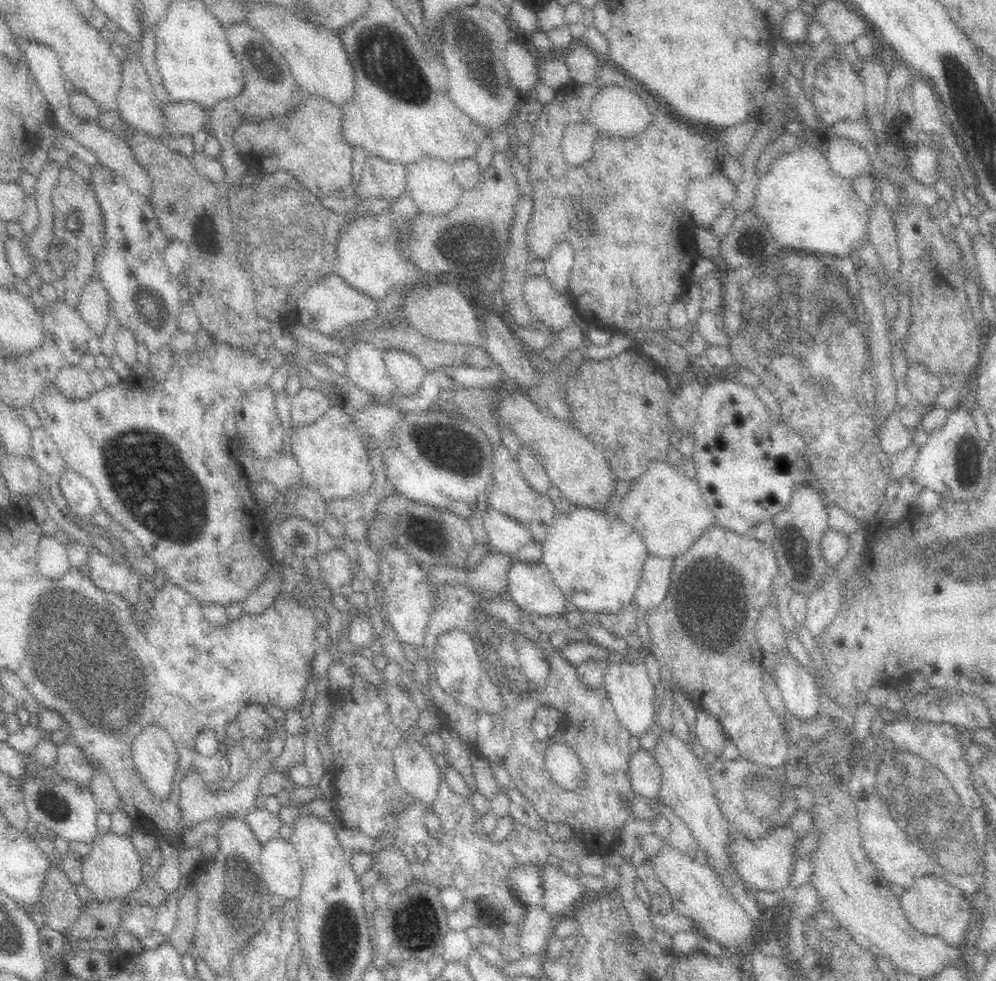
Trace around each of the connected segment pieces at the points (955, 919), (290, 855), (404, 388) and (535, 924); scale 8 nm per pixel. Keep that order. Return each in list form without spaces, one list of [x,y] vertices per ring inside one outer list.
[[[939,875],[916,878],[914,884],[899,896],[899,906],[916,931],[927,937],[942,938],[948,946],[958,946],[962,938],[966,940],[968,928],[974,924],[974,920],[970,920],[974,913],[962,892],[956,886],[946,884]]]
[[[282,836],[261,846],[261,879],[274,899],[293,901],[301,890],[301,867],[296,850]]]
[[[392,347],[383,349],[383,362],[401,399],[419,391],[426,371],[418,358],[404,349]]]
[[[544,907],[528,909],[519,925],[518,945],[520,958],[542,957],[552,935],[556,918],[553,918]]]

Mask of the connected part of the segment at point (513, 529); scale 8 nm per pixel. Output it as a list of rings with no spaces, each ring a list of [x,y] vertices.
[[[488,506],[483,518],[484,542],[488,553],[516,554],[533,541],[530,529],[503,512]]]

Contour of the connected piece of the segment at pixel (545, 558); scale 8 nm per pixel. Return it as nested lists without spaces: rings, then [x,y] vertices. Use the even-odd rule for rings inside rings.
[[[577,507],[576,510],[555,519],[541,545],[541,561],[547,566],[566,602],[572,603],[576,610],[593,619],[599,614],[619,613],[634,602],[646,562],[646,548],[640,534],[626,522],[612,518],[612,515],[606,515],[602,510]]]

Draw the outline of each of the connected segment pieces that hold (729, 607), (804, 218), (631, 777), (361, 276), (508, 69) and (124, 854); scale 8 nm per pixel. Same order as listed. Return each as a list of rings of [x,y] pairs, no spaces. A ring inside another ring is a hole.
[[[715,523],[693,542],[684,556],[674,562],[668,598],[660,606],[645,612],[644,619],[652,637],[652,655],[660,667],[654,677],[658,686],[664,690],[672,686],[685,686],[696,707],[707,710],[721,720],[724,734],[739,750],[739,758],[771,768],[781,767],[789,745],[781,721],[773,713],[762,690],[763,650],[754,636],[754,622],[762,608],[777,598],[776,591],[781,584],[778,572],[780,570],[771,544],[760,542],[749,534],[740,535]]]
[[[808,137],[803,140],[800,148],[784,151],[774,158],[764,174],[757,172],[753,204],[749,210],[764,223],[764,227],[781,249],[800,248],[815,254],[849,256],[852,250],[859,250],[862,242],[868,237],[868,213],[858,198],[852,181],[832,171],[826,152],[820,150],[818,143],[818,137]]]
[[[646,749],[632,751],[628,760],[628,781],[630,789],[637,797],[656,799],[660,790],[660,767],[654,763]]]
[[[404,192],[390,210],[380,214],[362,214],[352,218],[350,222],[342,223],[339,236],[334,242],[334,265],[338,270],[336,274],[340,275],[350,288],[360,291],[373,301],[384,299],[392,288],[401,288],[404,292],[412,285],[426,281],[426,276],[420,274],[420,270],[414,268],[406,259],[402,259],[398,251],[398,224],[406,222],[408,218],[412,220],[416,212],[418,210],[410,194]]]
[[[510,39],[510,44],[505,50],[503,65],[512,90],[522,94],[535,88],[536,82],[539,80],[539,65],[534,62],[534,58],[530,56],[528,50],[514,44],[514,39]]]
[[[111,832],[96,836],[92,842],[92,850],[86,857],[81,857],[82,875],[76,880],[86,886],[88,892],[92,894],[92,899],[98,904],[106,904],[110,902],[120,902],[130,897],[138,896],[141,884],[141,867],[142,863],[138,852],[134,849],[131,839],[128,835],[116,836]]]

